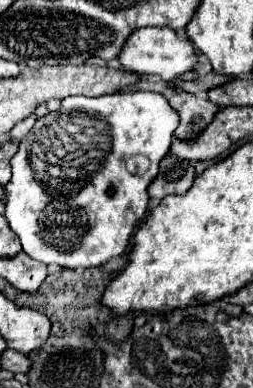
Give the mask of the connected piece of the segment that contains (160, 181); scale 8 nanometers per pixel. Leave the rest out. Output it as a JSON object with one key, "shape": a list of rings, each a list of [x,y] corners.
{"shape":[[[167,155],[159,163],[159,173],[149,185],[151,199],[163,199],[173,193],[185,193],[195,181],[195,171],[189,161]]]}

